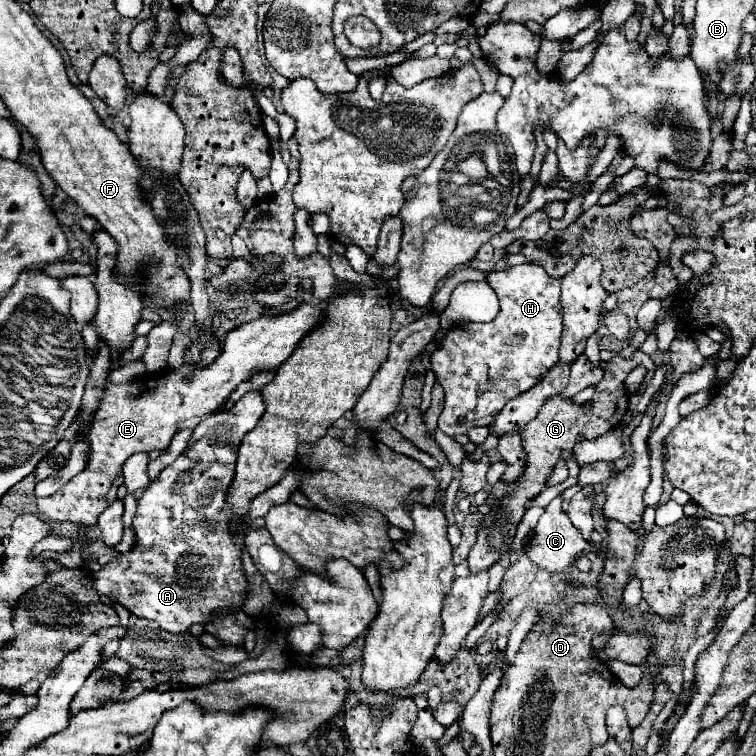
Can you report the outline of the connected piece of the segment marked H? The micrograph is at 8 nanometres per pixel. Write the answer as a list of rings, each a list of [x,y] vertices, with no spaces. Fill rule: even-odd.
[[[529,263],[491,273],[489,285],[499,297],[499,313],[491,323],[465,323],[449,329],[431,355],[431,371],[443,387],[445,403],[439,415],[439,429],[453,435],[467,435],[473,427],[483,427],[505,407],[505,403],[537,385],[541,377],[559,361],[563,313],[559,305],[561,281]]]

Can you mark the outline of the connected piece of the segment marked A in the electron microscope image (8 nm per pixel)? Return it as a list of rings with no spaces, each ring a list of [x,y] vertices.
[[[261,391],[245,393],[229,411],[217,411],[205,417],[193,431],[193,439],[187,449],[167,467],[161,475],[151,481],[141,499],[137,499],[137,511],[133,517],[133,531],[137,541],[125,555],[117,555],[97,573],[93,573],[93,587],[99,595],[107,595],[123,603],[133,615],[157,621],[161,629],[181,635],[195,623],[209,621],[209,615],[217,609],[239,609],[247,579],[241,569],[241,549],[245,547],[245,533],[229,533],[231,505],[225,501],[227,489],[235,475],[237,449],[245,433],[249,433],[265,411]]]

